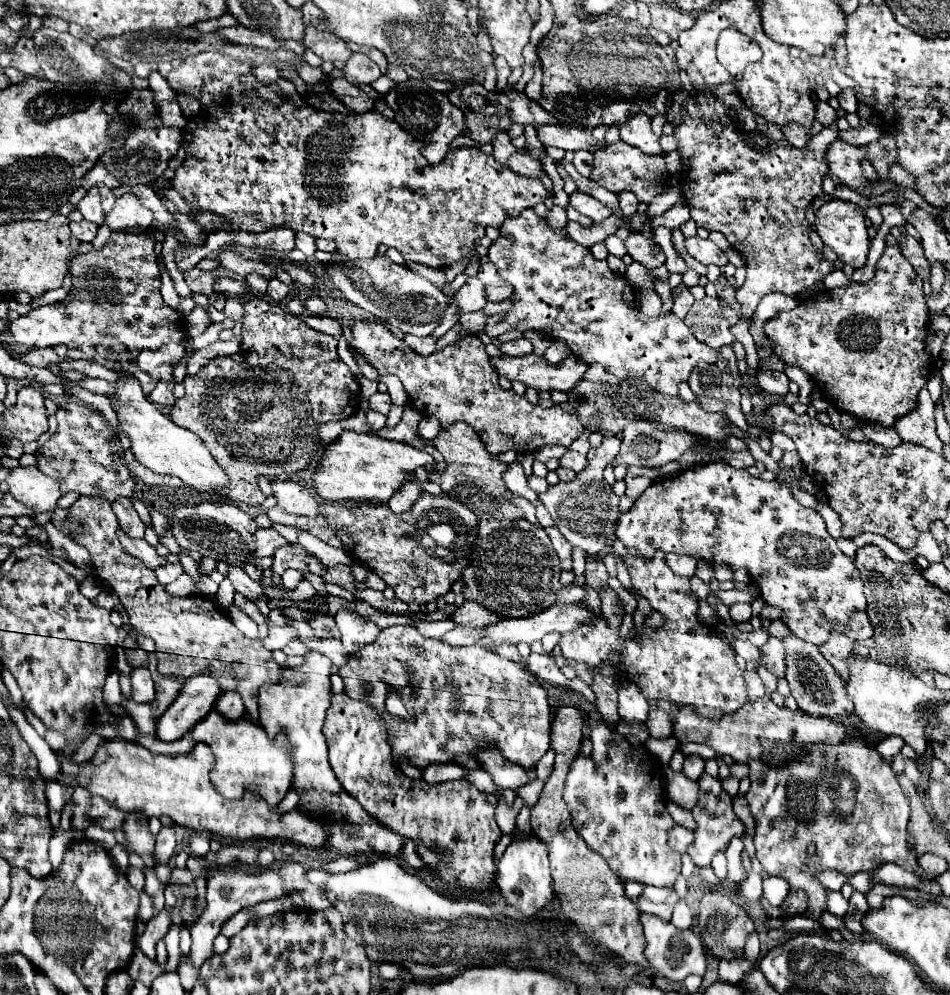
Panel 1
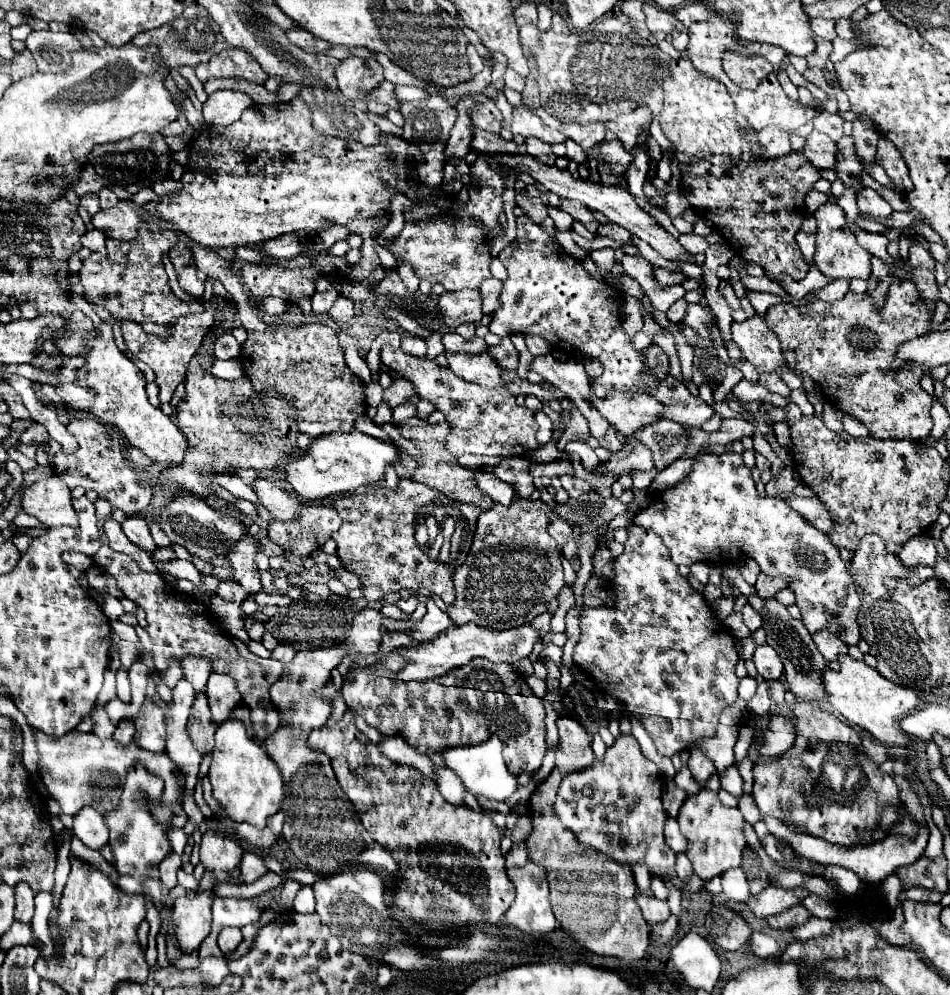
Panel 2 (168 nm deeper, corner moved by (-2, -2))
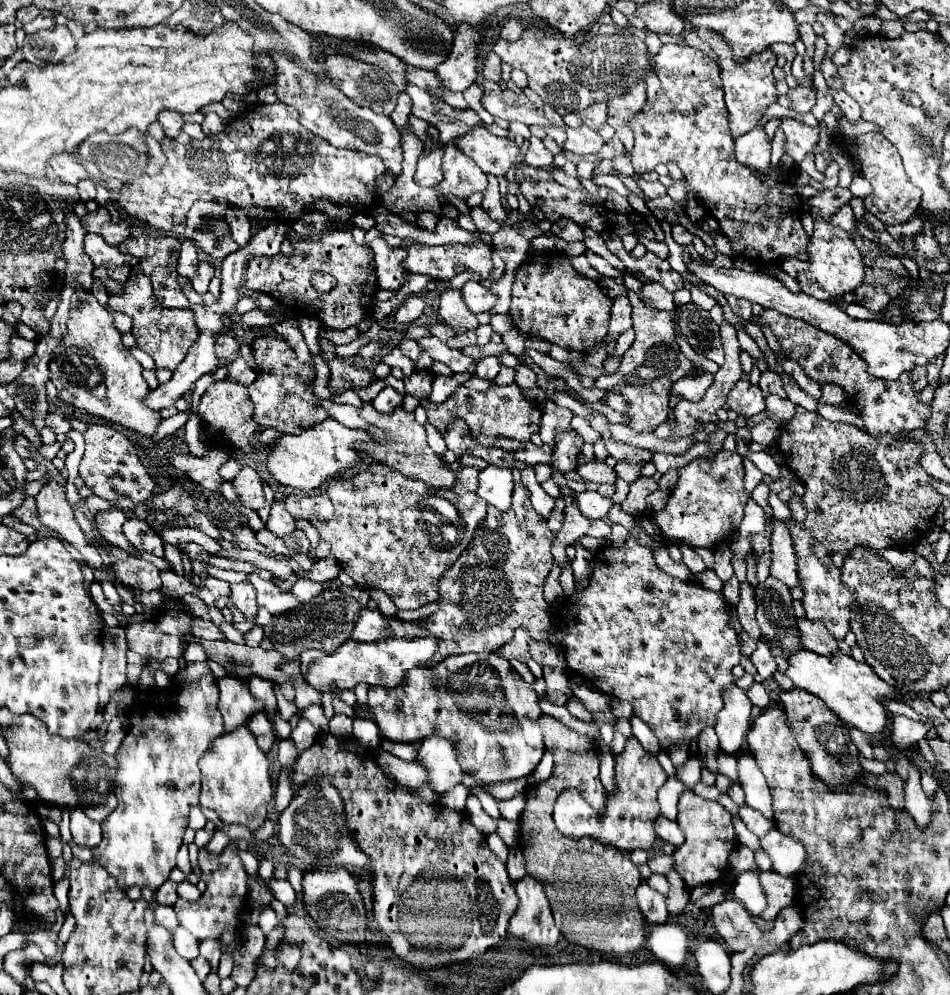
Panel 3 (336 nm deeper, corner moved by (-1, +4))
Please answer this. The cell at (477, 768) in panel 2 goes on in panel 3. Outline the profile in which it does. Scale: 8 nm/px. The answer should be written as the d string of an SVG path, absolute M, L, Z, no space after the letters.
M440 736L424 738L420 742L418 760L428 768L430 772L428 782L440 794L452 790L464 778L464 770L458 760L458 750L446 738Z

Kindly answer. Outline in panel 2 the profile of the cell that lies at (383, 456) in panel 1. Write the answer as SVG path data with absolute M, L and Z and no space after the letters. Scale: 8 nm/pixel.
M337 430L331 434L321 434L319 438L313 440L305 456L285 466L285 480L303 500L321 500L333 494L357 490L367 484L373 486L383 482L383 470L397 462L399 458L397 452L399 452L397 446L367 436L359 430L351 432Z

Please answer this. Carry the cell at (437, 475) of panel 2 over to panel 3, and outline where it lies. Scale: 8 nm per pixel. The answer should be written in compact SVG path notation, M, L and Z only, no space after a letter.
M364 402L362 410L360 410L360 416L366 422L370 422L370 424L374 424L374 426L378 426L378 428L382 428L386 432L386 440L384 442L372 440L368 444L358 444L360 452L364 452L364 454L368 454L368 456L372 456L376 460L380 460L382 464L386 464L386 466L402 472L408 478L426 482L428 486L434 486L434 488L452 488L454 486L456 472L442 460L440 454L436 454L428 446L428 442L426 442L426 428L414 420L414 414L410 414L410 412L402 410L402 408L396 408L390 414L382 414L382 412L378 412L372 406L372 402Z

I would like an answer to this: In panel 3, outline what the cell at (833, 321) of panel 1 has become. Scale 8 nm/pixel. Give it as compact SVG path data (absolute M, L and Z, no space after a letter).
M762 310L754 320L756 320L754 324L766 324L772 328L786 356L790 360L796 360L808 372L810 378L814 378L820 384L832 382L836 386L842 386L842 390L848 396L848 402L854 404L856 410L860 412L864 420L864 428L870 436L874 438L906 436L908 432L926 426L926 420L930 418L932 408L918 400L918 392L914 390L910 372L902 372L896 382L880 380L866 370L866 362L858 356L858 352L850 344L846 344L844 340L832 334L824 334L822 330L802 320L776 314L774 310Z

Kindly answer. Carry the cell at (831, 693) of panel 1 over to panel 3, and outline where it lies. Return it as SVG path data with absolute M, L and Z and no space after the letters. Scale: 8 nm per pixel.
M766 578L766 582L756 586L756 604L756 620L762 636L782 650L784 660L790 660L790 656L804 646L800 642L788 586L776 578Z

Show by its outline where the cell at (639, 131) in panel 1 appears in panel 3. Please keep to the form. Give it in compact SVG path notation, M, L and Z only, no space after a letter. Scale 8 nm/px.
M638 82L632 86L630 92L624 96L616 96L608 100L608 124L616 128L616 136L626 146L626 150L632 150L634 146L634 134L630 130L630 120L638 110L642 110L646 102L646 84Z

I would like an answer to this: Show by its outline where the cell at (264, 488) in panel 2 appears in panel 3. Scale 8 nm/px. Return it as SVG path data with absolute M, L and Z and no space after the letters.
M244 466L238 476L232 480L236 492L240 494L240 498L244 500L246 508L252 508L252 510L260 510L264 508L266 504L266 498L264 498L264 482L262 478L258 476L258 472L254 468L248 468Z

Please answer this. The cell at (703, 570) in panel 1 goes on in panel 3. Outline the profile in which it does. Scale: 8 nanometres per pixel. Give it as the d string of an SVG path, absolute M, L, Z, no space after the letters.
M680 546L680 552L682 552L682 556L684 556L684 564L690 568L690 572L692 574L702 574L704 570L706 570L706 564L704 564L704 560L692 550L692 548L688 548L688 546Z

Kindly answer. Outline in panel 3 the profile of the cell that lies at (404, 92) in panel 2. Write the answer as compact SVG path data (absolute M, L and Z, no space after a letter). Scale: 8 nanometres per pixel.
M430 88L429 92L431 95L438 95L445 102L450 104L453 108L464 110L466 108L469 108L469 105L466 103L463 94L461 92L452 92L448 89L442 88Z

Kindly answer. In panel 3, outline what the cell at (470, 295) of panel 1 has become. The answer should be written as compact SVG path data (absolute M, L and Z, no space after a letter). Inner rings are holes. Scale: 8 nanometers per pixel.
M444 290L444 296L440 296L440 308L438 314L442 316L444 324L450 326L456 334L464 334L466 330L476 330L478 328L478 318L474 312L468 310L464 304L464 298L460 290ZM450 294L450 296L446 296Z

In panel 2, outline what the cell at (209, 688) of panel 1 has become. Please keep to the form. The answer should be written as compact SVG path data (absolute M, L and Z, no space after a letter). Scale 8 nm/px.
M213 672L207 682L207 694L209 694L209 704L211 704L211 714L215 724L223 724L223 720L231 718L231 712L235 708L243 706L241 694L231 676Z

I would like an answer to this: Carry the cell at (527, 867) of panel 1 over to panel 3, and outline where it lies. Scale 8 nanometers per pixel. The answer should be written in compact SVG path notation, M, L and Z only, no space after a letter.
M524 876L516 882L520 898L518 910L510 918L508 930L534 946L554 946L560 938L560 930L554 924L544 884L534 876Z

